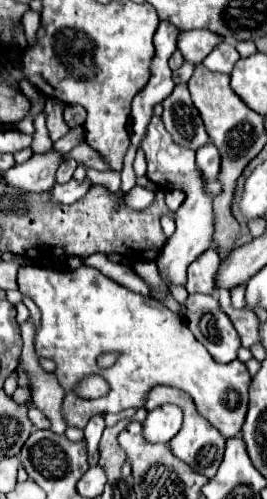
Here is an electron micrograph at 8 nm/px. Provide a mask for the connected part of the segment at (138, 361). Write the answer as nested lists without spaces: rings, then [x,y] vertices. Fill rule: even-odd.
[[[21,266],[17,280],[19,292],[29,296],[41,310],[35,350],[57,366],[53,374],[67,390],[63,400],[63,418],[67,426],[85,428],[95,414],[119,414],[127,408],[141,408],[145,404],[145,394],[153,386],[163,384],[189,394],[199,414],[211,422],[223,438],[235,438],[241,432],[251,384],[247,366],[239,360],[229,364],[215,362],[185,322],[159,300],[133,294],[89,266],[79,266],[75,270]],[[101,352],[121,352],[121,356],[111,368],[99,368],[95,358]],[[87,374],[101,374],[111,386],[109,394],[97,400],[73,396],[71,388]]]

